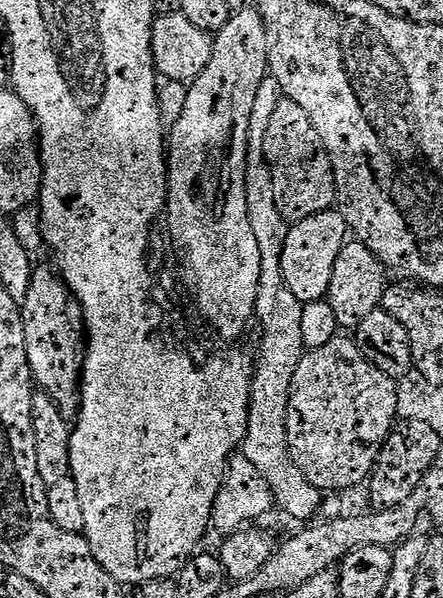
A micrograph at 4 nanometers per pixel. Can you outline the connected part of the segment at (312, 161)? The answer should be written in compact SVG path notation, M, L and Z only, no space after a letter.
M280 99L273 107L268 117L268 130L264 133L264 153L272 168L272 197L276 200L274 209L286 223L327 213L337 204L336 176L326 143L322 143L318 127L314 127L310 115L306 115L298 103Z

